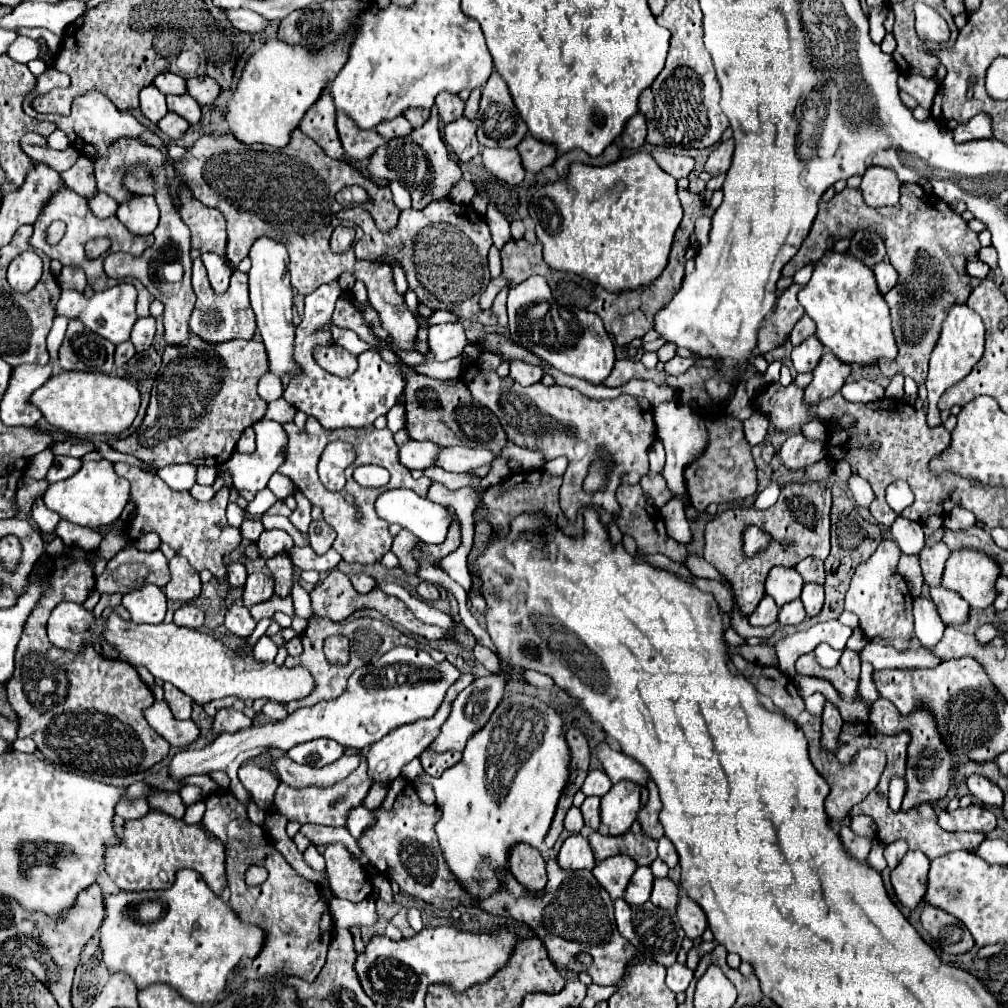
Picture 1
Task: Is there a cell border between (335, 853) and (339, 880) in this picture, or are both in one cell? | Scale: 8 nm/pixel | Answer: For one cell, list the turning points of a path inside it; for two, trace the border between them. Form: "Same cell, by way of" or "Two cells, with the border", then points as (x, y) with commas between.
Same cell, by way of (340, 867)

